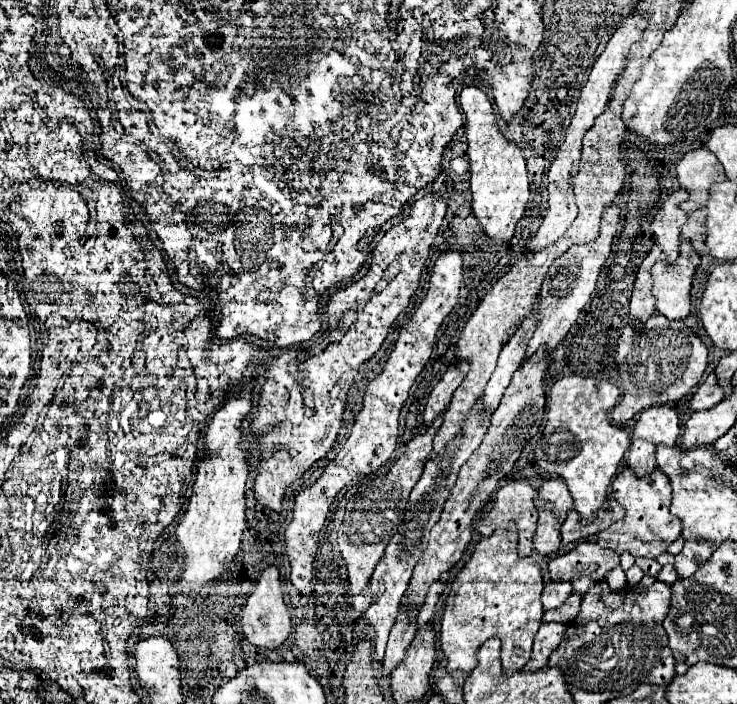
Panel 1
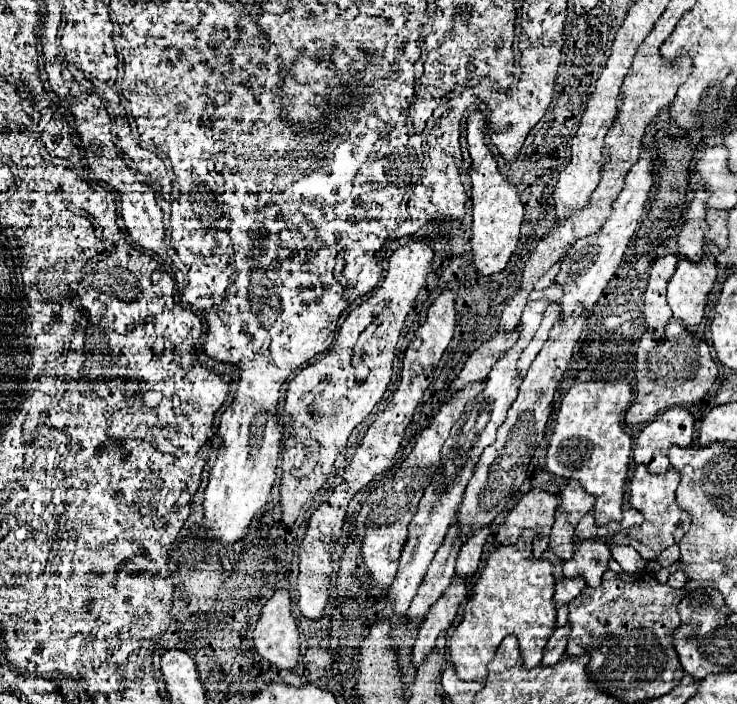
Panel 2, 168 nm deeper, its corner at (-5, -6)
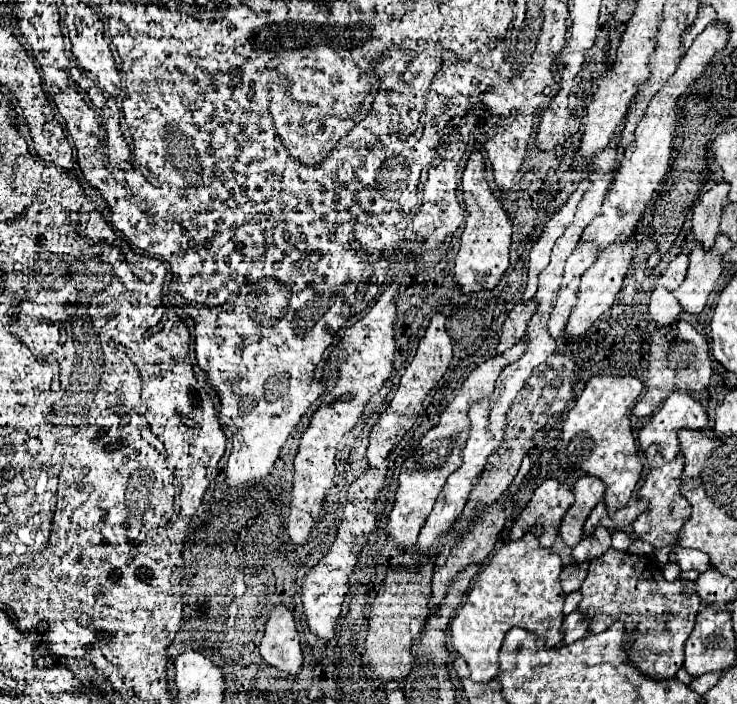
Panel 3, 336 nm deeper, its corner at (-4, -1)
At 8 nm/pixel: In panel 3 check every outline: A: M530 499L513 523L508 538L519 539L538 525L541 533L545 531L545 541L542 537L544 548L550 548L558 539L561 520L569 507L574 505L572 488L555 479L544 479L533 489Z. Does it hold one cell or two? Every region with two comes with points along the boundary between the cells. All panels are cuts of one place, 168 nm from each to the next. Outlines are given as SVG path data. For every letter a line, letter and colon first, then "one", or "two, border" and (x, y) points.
A: one

